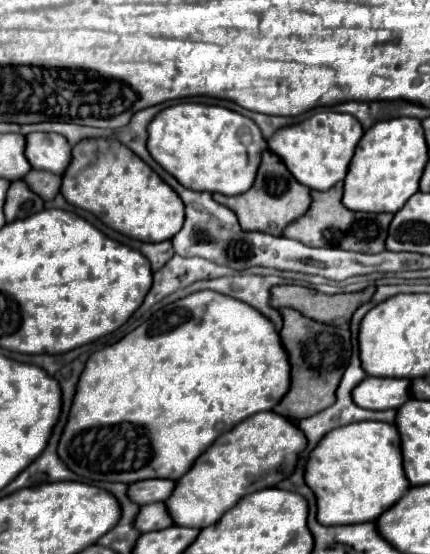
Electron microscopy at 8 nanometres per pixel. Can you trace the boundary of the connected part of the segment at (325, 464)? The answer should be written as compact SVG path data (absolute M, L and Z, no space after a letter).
M359 422L347 428L335 428L335 432L325 436L323 444L311 452L305 482L317 496L317 520L321 524L377 520L411 488L403 470L399 430L387 422Z

